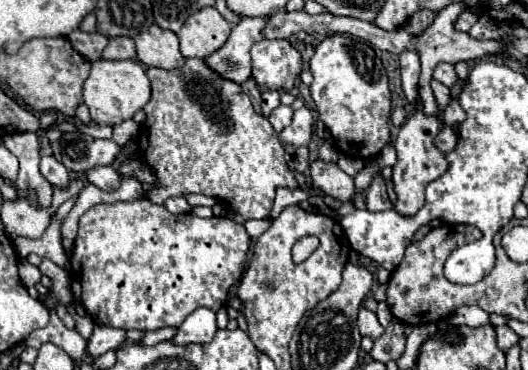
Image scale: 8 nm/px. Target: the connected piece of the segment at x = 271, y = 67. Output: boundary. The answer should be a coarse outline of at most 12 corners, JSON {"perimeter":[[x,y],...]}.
{"perimeter":[[289,40],[251,48],[253,78],[263,90],[293,90],[301,52]]}

